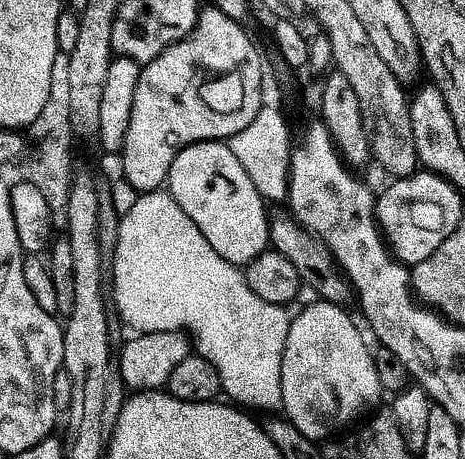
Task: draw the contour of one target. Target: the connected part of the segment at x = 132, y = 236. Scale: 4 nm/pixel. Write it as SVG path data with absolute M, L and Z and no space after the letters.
M155 191L137 198L139 201L131 207L130 210L121 218L118 229L117 248L113 252L114 256L114 299L112 301L116 306L117 312L121 314L124 322L128 323L131 330L143 333L195 333L198 336L198 345L196 341L196 349L201 356L210 361L215 369L218 370L219 377L222 378L222 387L225 396L230 396L231 402L237 403L239 406L251 405L252 408L258 409L262 405L262 401L267 401L268 404L277 406L281 402L281 361L285 351L285 341L288 339L290 324L292 322L291 315L286 313L287 310L280 305L268 303L256 295L256 291L252 291L252 287L246 281L246 274L241 268L232 263L228 263L215 249L212 243L208 243L208 239L204 239L204 235L200 231L200 227L196 227L196 223L192 223L192 219L188 219L186 212L174 202L174 198L166 191Z

